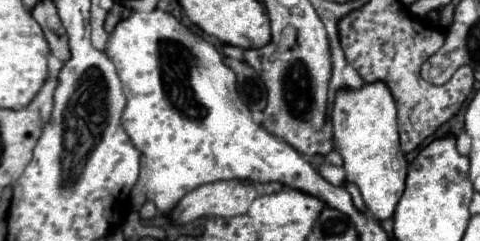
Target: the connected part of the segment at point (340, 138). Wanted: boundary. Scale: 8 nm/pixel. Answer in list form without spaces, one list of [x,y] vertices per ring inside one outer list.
[[[377,81],[363,85],[363,89],[339,91],[335,97],[331,121],[335,149],[343,157],[347,181],[359,187],[365,207],[375,219],[391,219],[395,213],[395,205],[405,189],[407,159],[399,147],[397,107],[389,89],[385,87],[385,83]]]

